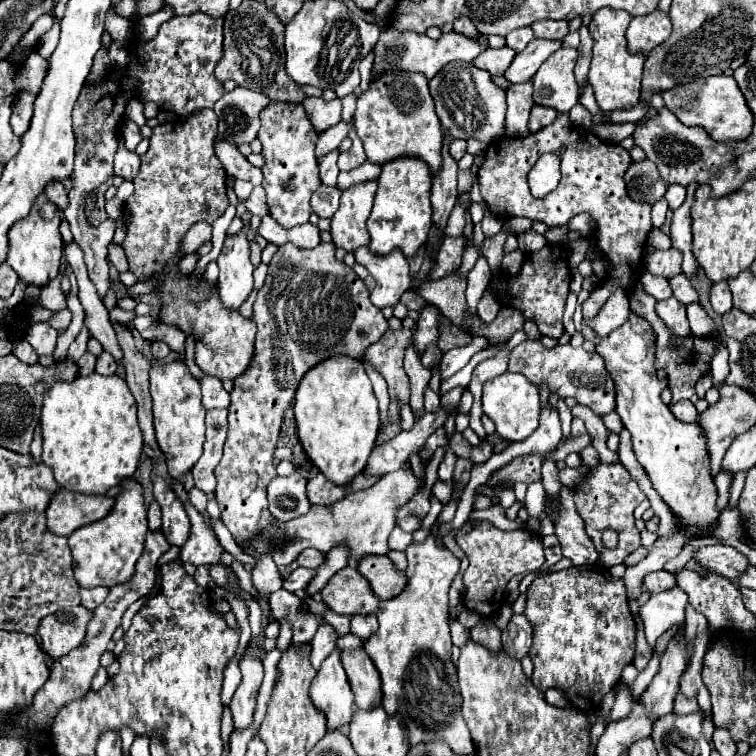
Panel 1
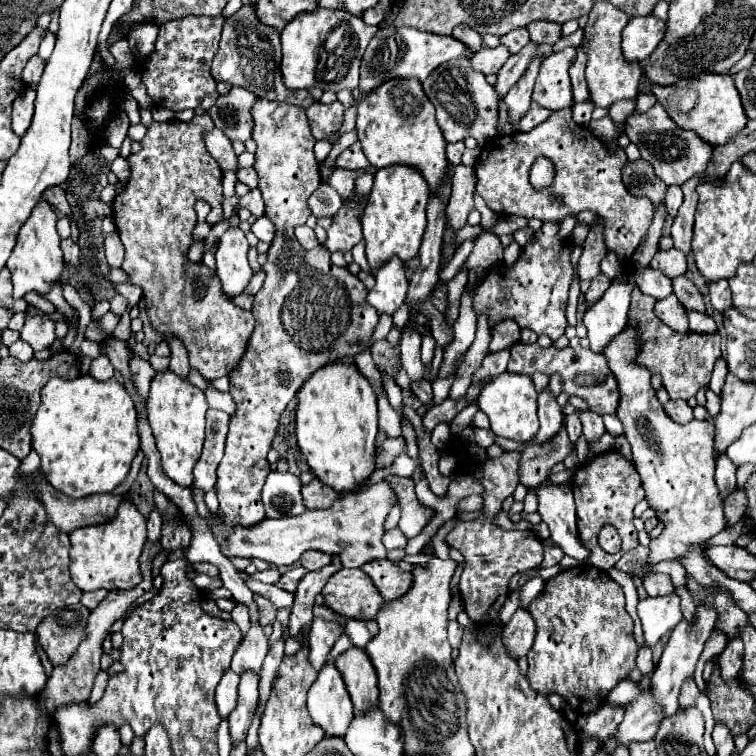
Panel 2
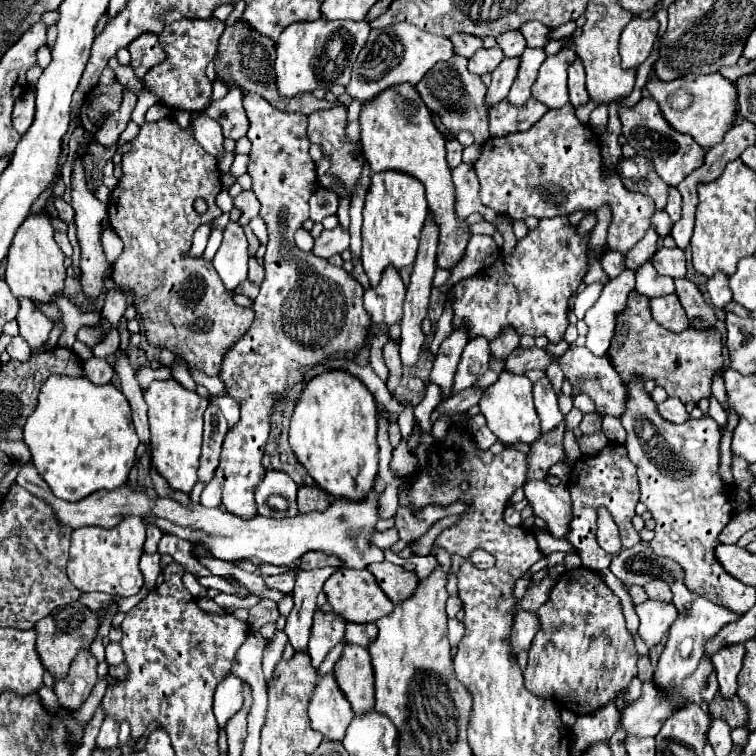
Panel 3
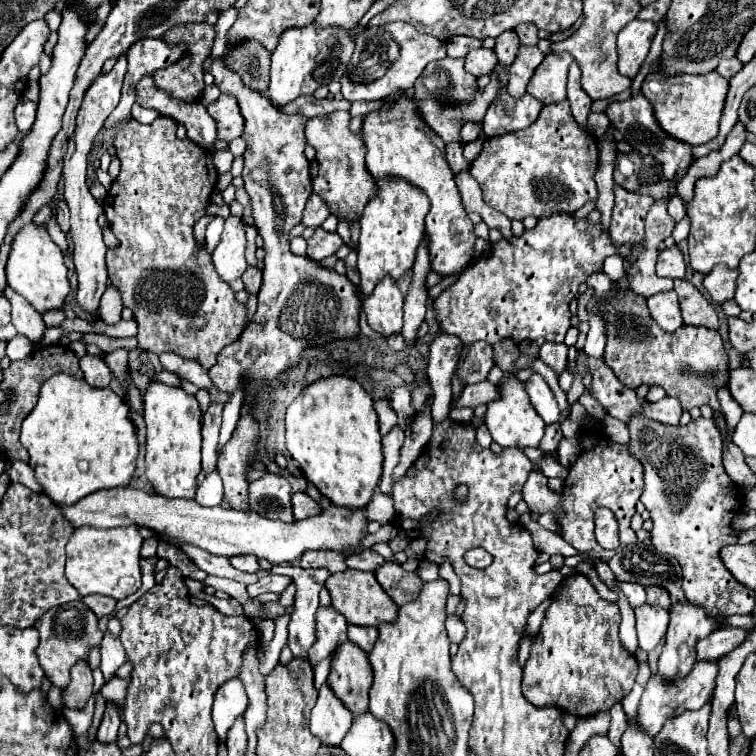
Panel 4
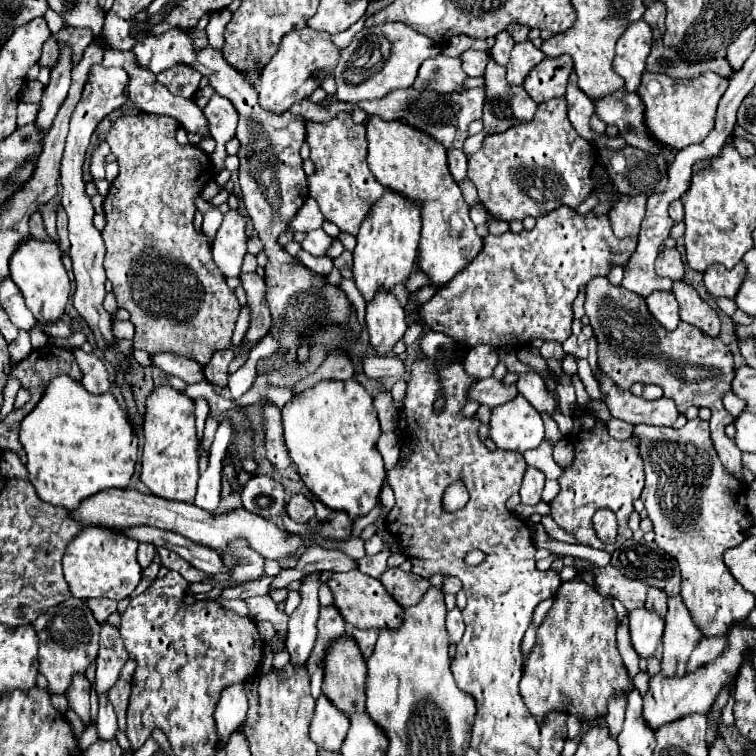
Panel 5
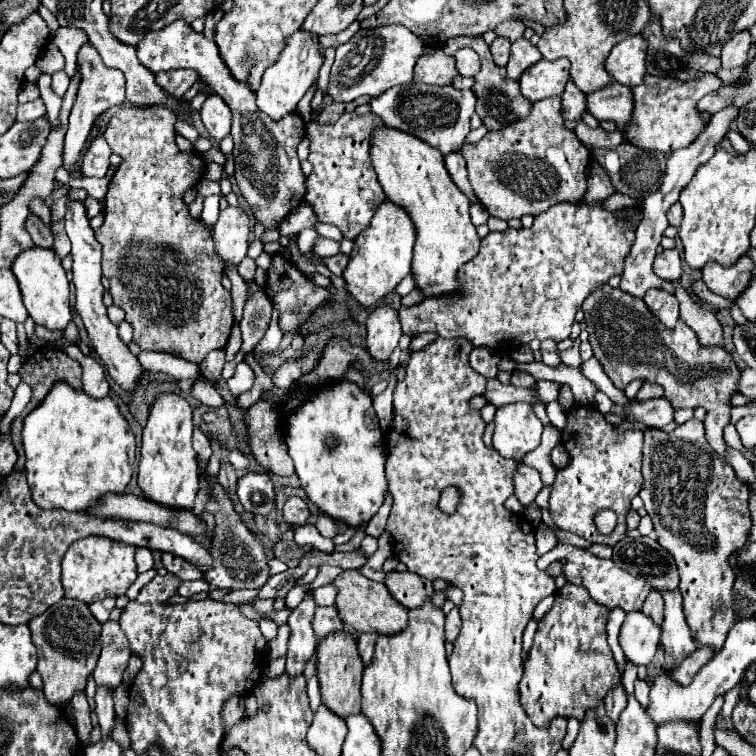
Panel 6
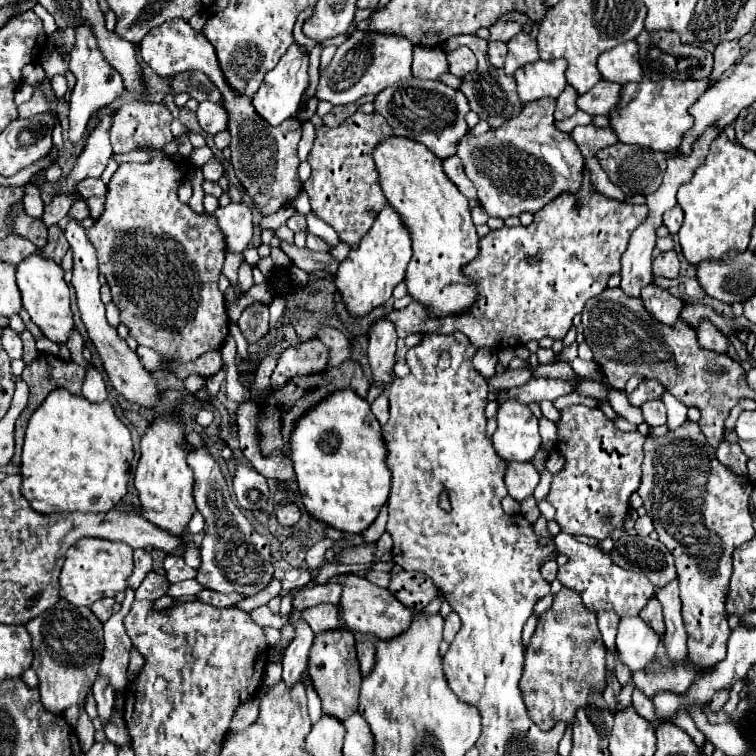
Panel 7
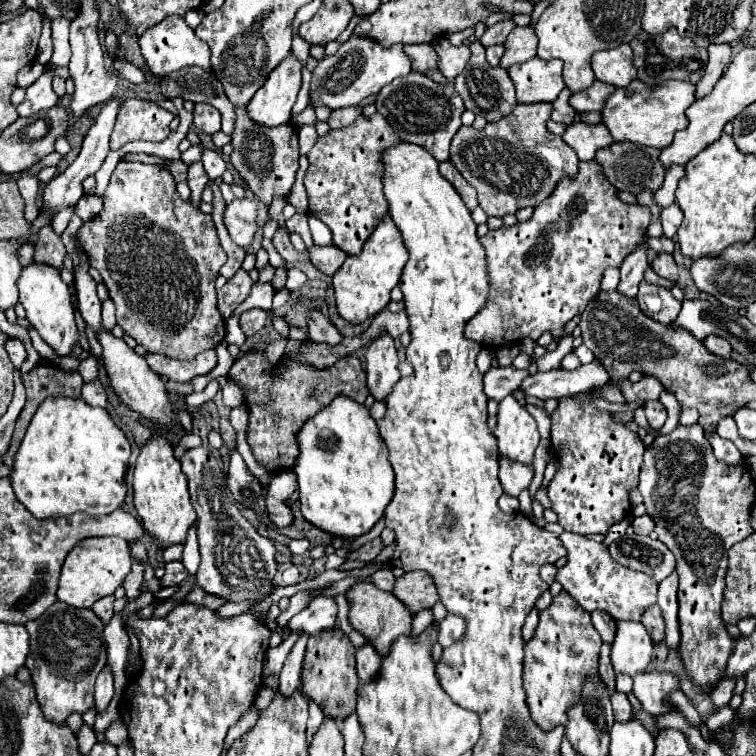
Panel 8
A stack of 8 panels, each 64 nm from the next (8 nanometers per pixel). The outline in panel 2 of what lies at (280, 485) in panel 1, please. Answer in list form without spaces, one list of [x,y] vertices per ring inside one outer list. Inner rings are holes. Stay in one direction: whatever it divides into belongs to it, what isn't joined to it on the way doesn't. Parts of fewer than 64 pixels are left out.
[[[270,472],[264,488],[262,488],[262,502],[266,508],[268,518],[280,516],[298,516],[306,510],[302,500],[302,480],[290,472]],[[280,496],[282,504],[274,504],[272,500]]]

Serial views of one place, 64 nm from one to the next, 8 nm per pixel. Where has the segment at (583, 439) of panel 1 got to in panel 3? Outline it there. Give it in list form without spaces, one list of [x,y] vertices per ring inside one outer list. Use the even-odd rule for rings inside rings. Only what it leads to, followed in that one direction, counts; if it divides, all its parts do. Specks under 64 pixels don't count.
[[[564,424],[556,426],[552,432],[540,436],[532,446],[530,452],[526,454],[528,458],[528,470],[526,478],[528,480],[546,480],[548,470],[564,460]]]

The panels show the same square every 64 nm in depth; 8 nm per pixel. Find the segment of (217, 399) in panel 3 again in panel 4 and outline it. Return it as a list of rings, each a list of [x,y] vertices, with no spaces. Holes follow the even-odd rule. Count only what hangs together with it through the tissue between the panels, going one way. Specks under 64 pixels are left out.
[[[242,392],[232,394],[224,402],[224,420],[222,420],[222,430],[220,430],[220,448],[218,448],[218,452],[230,440],[230,436],[232,436],[236,424],[238,424],[238,418],[240,418],[240,408],[242,408]]]

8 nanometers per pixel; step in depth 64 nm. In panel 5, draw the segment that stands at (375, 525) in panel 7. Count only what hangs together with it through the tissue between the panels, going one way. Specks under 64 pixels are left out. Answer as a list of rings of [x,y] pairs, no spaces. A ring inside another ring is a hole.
[[[386,479],[384,481],[379,497],[383,504],[384,510],[386,512],[389,512],[395,504],[395,498],[394,498],[393,490],[389,486]]]

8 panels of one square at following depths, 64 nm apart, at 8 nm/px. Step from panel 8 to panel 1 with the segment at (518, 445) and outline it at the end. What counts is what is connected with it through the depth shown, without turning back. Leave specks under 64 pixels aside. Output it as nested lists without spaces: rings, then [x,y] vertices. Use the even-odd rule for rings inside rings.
[[[504,372],[496,378],[490,378],[484,384],[484,392],[482,392],[482,408],[484,414],[496,424],[496,432],[506,438],[506,440],[524,440],[528,438],[534,430],[536,424],[540,420],[540,396],[538,396],[538,388],[532,386],[526,376],[522,374],[514,374],[514,372]]]

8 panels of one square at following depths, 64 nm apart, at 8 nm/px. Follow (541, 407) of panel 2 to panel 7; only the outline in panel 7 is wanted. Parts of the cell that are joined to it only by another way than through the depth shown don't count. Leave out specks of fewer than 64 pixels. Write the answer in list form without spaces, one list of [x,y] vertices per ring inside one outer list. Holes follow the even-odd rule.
[[[520,368],[520,370],[506,370],[504,374],[494,374],[488,380],[488,397],[487,402],[496,399],[496,390],[507,390],[512,386],[522,386],[532,378],[532,372],[528,368]]]

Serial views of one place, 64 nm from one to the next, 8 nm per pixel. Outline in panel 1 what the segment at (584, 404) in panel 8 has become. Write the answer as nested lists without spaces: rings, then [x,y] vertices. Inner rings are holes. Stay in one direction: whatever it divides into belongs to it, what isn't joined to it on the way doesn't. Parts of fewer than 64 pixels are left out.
[[[598,464],[596,468],[590,470],[590,474],[574,488],[574,502],[576,502],[576,512],[582,516],[586,524],[588,536],[592,536],[596,550],[600,552],[600,564],[604,566],[614,566],[622,564],[624,558],[634,552],[640,546],[640,530],[634,524],[634,508],[644,500],[644,492],[638,488],[638,484],[630,478],[626,468],[622,464]],[[604,530],[616,530],[618,532],[618,546],[616,548],[606,548],[602,542],[602,532]]]

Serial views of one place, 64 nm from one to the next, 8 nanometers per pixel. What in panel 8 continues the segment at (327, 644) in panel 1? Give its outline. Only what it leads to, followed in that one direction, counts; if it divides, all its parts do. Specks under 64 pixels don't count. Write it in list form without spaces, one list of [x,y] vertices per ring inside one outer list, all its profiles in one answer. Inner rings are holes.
[[[320,596],[306,610],[292,617],[288,622],[288,628],[290,632],[308,632],[308,634],[324,632],[336,626],[336,612],[338,612],[336,602],[332,598]]]

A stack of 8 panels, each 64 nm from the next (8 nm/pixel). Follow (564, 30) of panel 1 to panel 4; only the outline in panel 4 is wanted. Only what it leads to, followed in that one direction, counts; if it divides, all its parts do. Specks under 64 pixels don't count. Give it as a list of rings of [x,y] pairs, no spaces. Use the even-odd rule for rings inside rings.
[[[520,24],[520,26],[516,26],[514,28],[516,30],[516,34],[520,36],[520,42],[524,44],[524,46],[536,46],[538,42],[540,42],[540,38],[538,38],[538,28],[536,28],[536,24]]]

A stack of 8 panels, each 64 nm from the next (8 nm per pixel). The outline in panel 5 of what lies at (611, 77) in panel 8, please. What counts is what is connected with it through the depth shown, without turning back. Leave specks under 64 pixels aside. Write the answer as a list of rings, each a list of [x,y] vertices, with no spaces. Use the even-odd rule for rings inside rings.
[[[644,20],[628,24],[626,32],[616,42],[614,70],[618,76],[624,78],[626,92],[638,90],[650,48],[652,48],[652,28]]]

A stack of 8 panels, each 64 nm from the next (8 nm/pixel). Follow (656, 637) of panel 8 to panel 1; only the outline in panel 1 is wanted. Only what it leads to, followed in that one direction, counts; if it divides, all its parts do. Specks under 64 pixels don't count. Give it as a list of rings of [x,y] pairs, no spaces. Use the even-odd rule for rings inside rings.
[[[658,570],[658,572],[650,572],[648,576],[644,576],[644,586],[652,594],[658,594],[658,592],[664,592],[664,590],[676,586],[676,578],[674,578],[674,574],[670,574],[666,570]]]

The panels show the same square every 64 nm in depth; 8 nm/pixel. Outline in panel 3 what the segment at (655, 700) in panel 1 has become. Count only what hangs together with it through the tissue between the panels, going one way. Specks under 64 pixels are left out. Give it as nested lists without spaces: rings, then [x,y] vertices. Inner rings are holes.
[[[696,598],[692,608],[686,612],[686,614],[680,614],[676,618],[676,624],[672,624],[670,628],[670,634],[668,634],[668,642],[664,646],[664,652],[658,660],[658,666],[656,666],[656,672],[654,672],[654,684],[656,688],[664,690],[666,694],[670,694],[674,688],[682,686],[682,682],[692,676],[692,672],[698,668],[698,662],[700,658],[704,656],[704,646],[706,642],[720,632],[720,628],[724,628],[730,622],[736,622],[740,616],[738,614],[732,614],[730,610],[726,610],[724,606],[720,604],[714,604],[710,602],[708,598]]]

